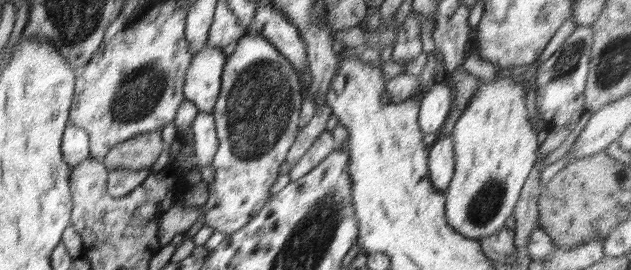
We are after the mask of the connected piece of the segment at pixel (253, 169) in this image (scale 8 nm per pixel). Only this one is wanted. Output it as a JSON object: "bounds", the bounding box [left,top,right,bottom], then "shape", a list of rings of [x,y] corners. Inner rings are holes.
{"bounds":[201,30,304,235],"shape":[[[251,30],[237,41],[235,51],[226,56],[220,93],[212,110],[218,149],[211,164],[215,168],[215,173],[212,179],[206,180],[208,199],[201,207],[201,211],[205,213],[204,225],[216,232],[224,232],[226,235],[243,229],[267,204],[270,188],[281,174],[280,166],[286,162],[288,150],[300,130],[298,122],[304,99],[292,64],[274,48],[269,39]]]}

